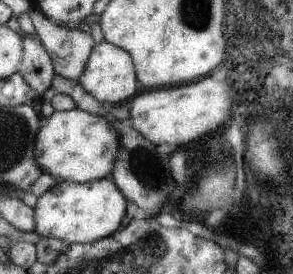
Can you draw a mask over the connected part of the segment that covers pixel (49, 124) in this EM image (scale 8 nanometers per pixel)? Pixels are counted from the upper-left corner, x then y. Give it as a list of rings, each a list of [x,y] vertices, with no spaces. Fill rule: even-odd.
[[[78,108],[54,111],[49,117],[43,116],[41,130],[37,133],[35,150],[36,161],[46,174],[51,174],[61,181],[88,183],[102,179],[107,174],[111,176],[111,170],[115,169],[116,158],[120,152],[120,135],[110,120],[101,115],[91,114]]]

